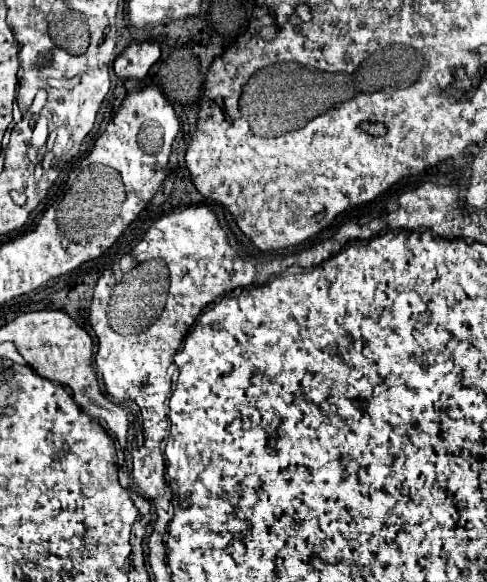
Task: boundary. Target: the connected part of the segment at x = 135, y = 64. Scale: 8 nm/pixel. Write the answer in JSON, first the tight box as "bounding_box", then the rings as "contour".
{"bounding_box":[115,43,161,79],"contour":[[[133,43],[115,59],[115,75],[119,79],[143,79],[153,63],[161,57],[157,43]]]}

